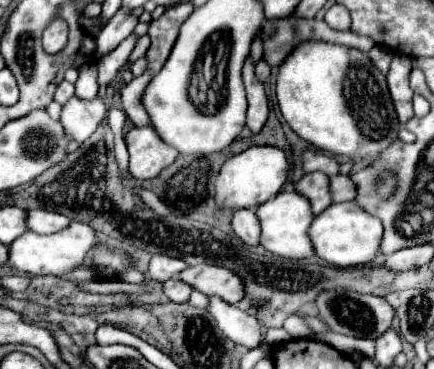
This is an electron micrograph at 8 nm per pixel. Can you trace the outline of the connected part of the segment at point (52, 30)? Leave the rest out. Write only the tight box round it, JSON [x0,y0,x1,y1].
[43,18,67,54]

